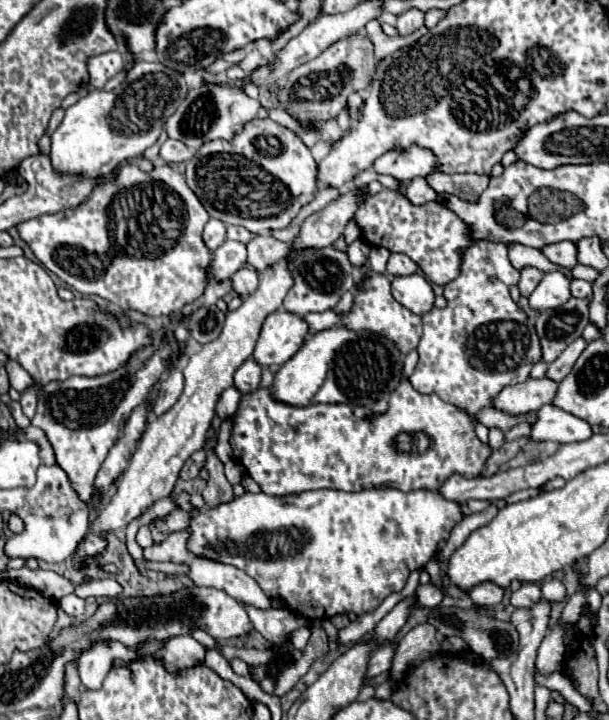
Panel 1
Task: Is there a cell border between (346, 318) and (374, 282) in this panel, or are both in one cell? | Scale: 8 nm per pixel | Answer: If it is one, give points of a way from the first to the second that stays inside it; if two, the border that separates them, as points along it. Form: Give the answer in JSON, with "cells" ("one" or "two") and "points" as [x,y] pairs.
{"cells":"one","points":[[350,318],[356,307],[382,290]]}

